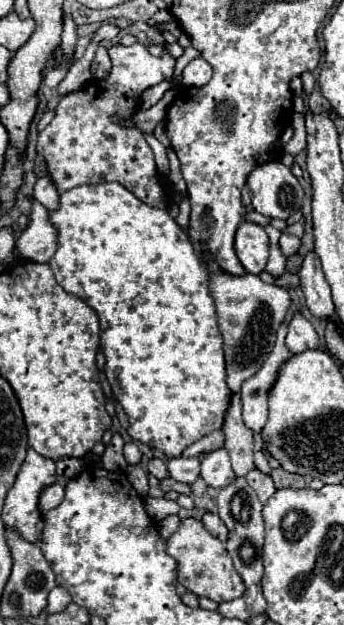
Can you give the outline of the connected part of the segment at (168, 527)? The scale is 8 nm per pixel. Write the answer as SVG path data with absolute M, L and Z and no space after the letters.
M177 514L167 516L165 520L161 520L161 522L159 522L159 534L167 540L167 538L169 538L177 528L179 528L179 522L181 522L181 520L179 520L179 516L177 516Z

